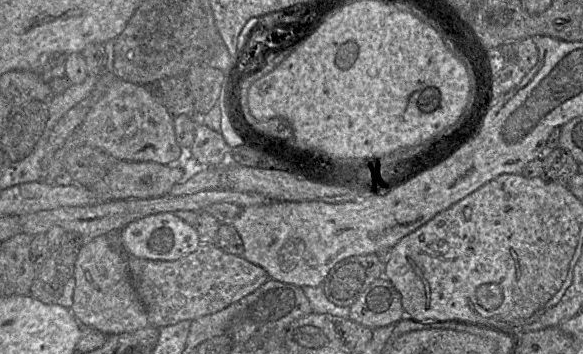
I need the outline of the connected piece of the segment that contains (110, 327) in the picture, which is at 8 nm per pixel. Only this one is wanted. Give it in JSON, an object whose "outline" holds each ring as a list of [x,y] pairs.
{"outline":[[[106,235],[83,242],[75,262],[73,277],[75,289],[71,312],[82,326],[93,327],[106,335],[130,333],[150,325],[146,309],[131,281],[128,264],[121,254],[111,247]]]}

